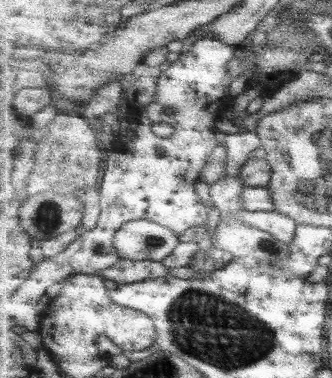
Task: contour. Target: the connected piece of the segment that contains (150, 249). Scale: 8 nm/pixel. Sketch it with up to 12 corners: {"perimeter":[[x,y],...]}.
{"perimeter":[[128,221],[115,234],[124,260],[163,262],[180,244],[170,227]]}

